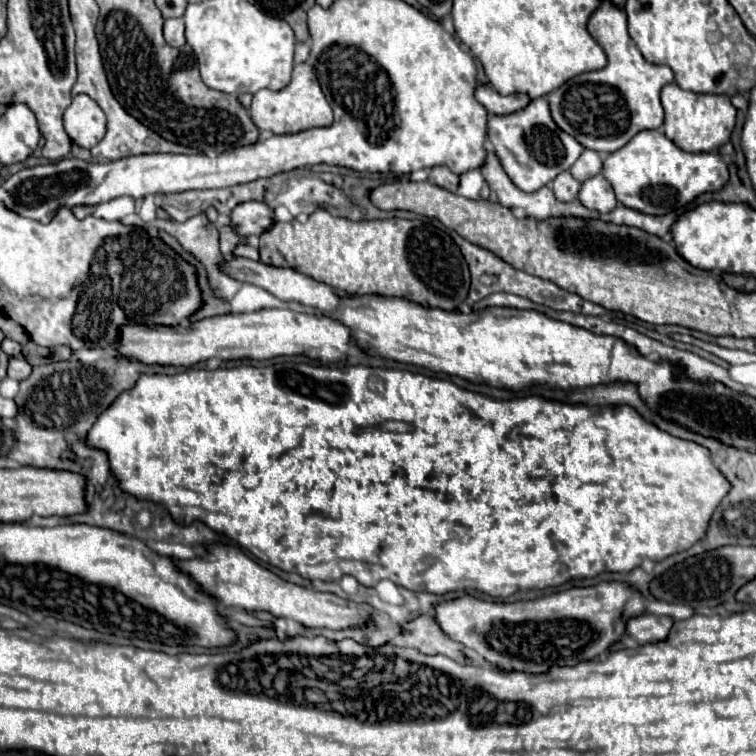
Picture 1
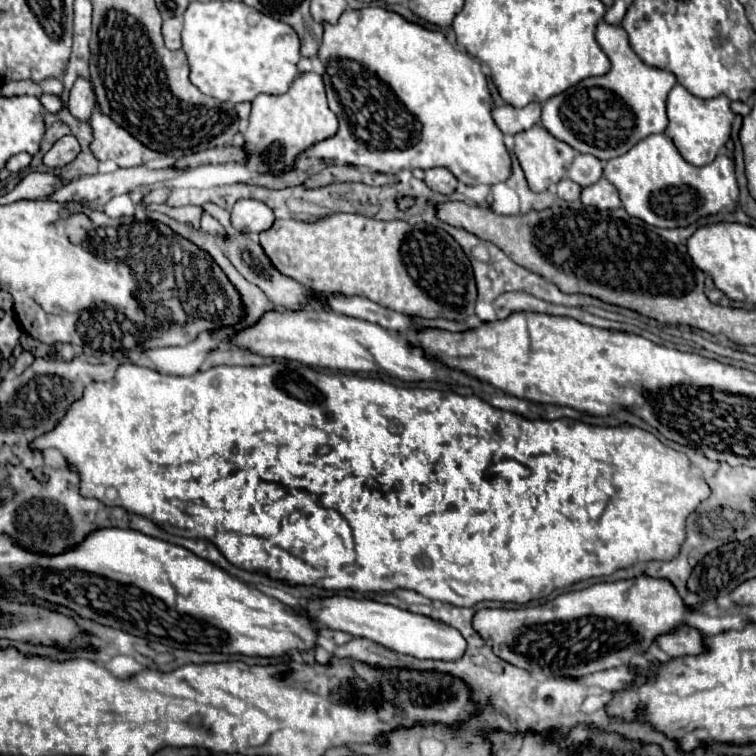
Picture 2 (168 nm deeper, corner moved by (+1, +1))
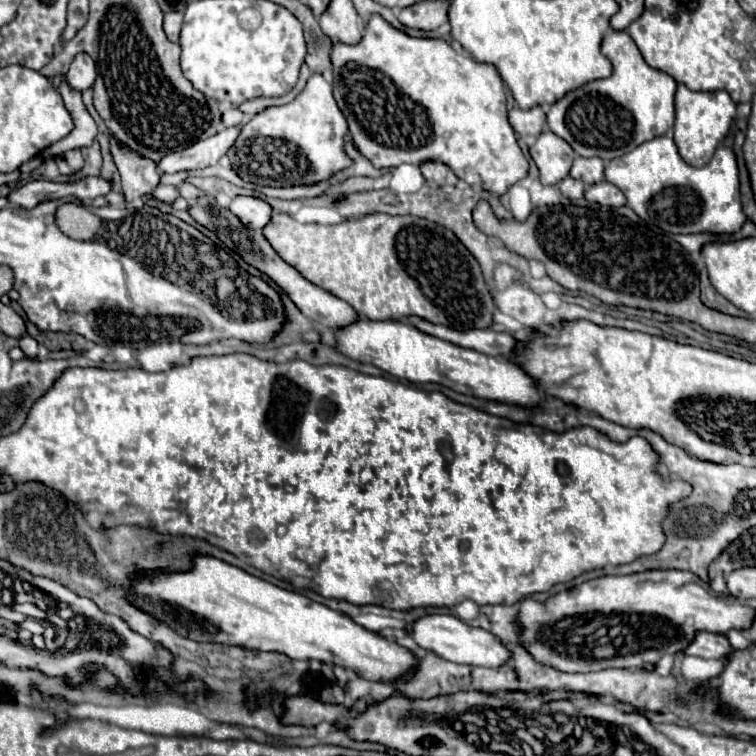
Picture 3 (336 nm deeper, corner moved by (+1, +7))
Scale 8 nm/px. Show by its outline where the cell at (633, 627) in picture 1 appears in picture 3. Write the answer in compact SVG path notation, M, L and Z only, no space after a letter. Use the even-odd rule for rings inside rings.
M701 631L697 633L697 637L689 643L689 647L683 653L703 657L703 659L723 659L729 651L731 651L731 645L725 639L725 635Z

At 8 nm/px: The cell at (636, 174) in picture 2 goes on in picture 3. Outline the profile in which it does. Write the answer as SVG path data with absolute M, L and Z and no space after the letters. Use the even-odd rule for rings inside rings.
M661 135L661 137L655 137L651 141L641 143L633 151L629 151L629 153L613 159L613 161L607 161L605 179L623 191L623 195L627 197L627 205L643 221L655 223L657 227L661 227L663 231L669 231L669 233L701 233L701 231L733 233L747 219L743 209L741 209L741 199L739 199L737 163L735 163L735 155L729 147L719 147L715 151L713 159L707 165L697 169L697 167L687 165L681 159L673 137Z

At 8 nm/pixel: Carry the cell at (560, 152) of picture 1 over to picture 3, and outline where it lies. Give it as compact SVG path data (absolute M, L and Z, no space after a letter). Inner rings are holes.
M543 131L535 143L529 145L529 153L539 169L539 179L543 185L555 185L565 179L575 159L573 149L569 149L561 137L553 137L551 131Z

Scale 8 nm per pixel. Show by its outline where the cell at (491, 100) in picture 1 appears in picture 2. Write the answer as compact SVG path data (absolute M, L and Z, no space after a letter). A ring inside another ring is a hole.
M529 103L523 109L517 109L517 107L511 107L511 105L495 107L493 109L493 119L503 133L517 135L517 133L527 131L527 129L531 129L539 123L541 105L539 103Z

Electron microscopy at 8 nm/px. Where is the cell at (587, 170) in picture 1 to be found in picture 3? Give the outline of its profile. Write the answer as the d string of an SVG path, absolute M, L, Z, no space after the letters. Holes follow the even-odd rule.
M575 157L571 177L581 179L585 185L603 181L603 161L599 157Z

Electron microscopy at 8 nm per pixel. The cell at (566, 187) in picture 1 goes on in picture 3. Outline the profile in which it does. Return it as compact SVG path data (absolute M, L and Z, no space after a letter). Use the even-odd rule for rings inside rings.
M565 177L561 183L559 183L559 189L561 193L567 197L567 199L581 199L583 193L585 193L585 185L573 177Z

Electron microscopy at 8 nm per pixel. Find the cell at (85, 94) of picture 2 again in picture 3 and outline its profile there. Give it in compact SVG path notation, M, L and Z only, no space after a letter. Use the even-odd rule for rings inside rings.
M87 53L77 55L71 63L71 67L69 67L65 81L69 83L69 87L73 91L79 91L79 93L93 87L93 83L95 83L95 63L93 63L93 59Z

